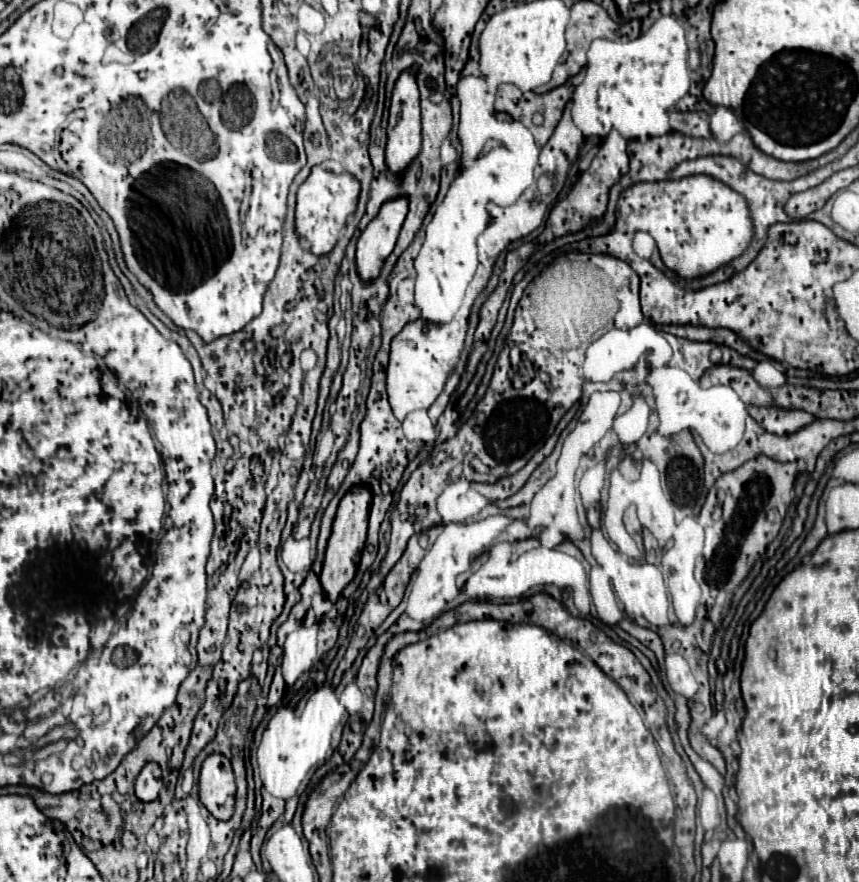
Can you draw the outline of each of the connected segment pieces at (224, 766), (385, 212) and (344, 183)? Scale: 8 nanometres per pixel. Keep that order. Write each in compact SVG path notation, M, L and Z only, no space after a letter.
M211 754L203 762L199 776L201 804L217 818L229 820L235 810L235 776L231 762L221 754Z
M395 198L385 202L379 214L369 222L357 240L357 272L359 278L369 284L375 280L391 254L403 220L407 216L407 198Z
M313 166L307 180L297 190L297 206L295 206L295 230L301 240L309 244L313 254L329 254L339 240L339 232L345 226L347 218L357 210L361 194L361 184L351 174L335 174L327 172L321 166Z

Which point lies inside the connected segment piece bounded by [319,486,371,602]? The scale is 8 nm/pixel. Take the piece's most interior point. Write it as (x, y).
(344, 548)

